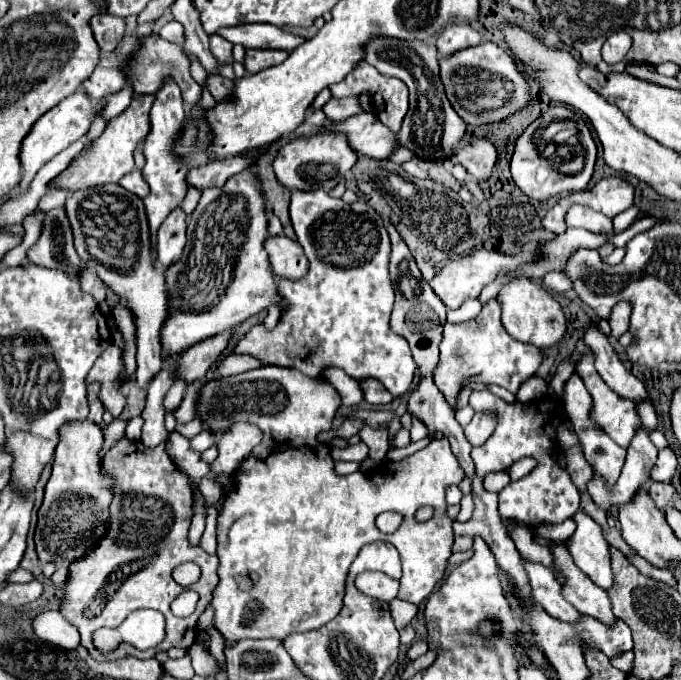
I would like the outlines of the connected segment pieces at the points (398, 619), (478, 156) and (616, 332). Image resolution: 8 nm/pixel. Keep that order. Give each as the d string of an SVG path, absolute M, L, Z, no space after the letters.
M398 598L390 602L391 616L398 631L404 629L410 623L418 610L419 606Z
M476 139L470 145L456 145L450 160L458 161L478 183L486 181L492 175L496 163L496 149L486 139Z
M616 305L610 313L610 327L612 327L612 335L620 337L622 333L628 331L628 321L630 321L630 307L628 305Z

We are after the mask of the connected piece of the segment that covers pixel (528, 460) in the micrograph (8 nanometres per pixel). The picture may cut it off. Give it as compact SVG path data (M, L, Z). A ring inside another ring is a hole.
M526 457L517 461L510 467L508 472L511 481L517 481L526 476L536 465L537 461L532 457Z

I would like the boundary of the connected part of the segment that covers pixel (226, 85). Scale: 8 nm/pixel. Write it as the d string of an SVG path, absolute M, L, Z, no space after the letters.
M208 73L206 79L208 79L208 81L206 81L204 85L206 85L206 89L212 93L212 97L214 97L216 101L228 99L230 89L232 89L232 81L230 81L230 79L224 79L224 77L214 75L214 73Z

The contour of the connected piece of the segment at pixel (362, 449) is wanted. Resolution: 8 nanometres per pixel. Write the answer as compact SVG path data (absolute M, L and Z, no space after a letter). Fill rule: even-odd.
M356 443L356 445L348 445L346 449L334 449L332 447L332 457L336 457L336 461L358 461L364 463L368 459L368 445L366 443Z

